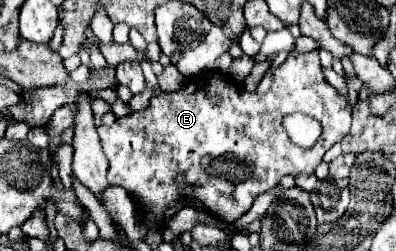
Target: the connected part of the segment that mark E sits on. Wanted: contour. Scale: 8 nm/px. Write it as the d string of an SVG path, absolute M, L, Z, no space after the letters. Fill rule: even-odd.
M312 50L288 56L286 62L274 70L274 82L264 96L240 92L228 76L210 70L190 78L190 82L178 92L162 92L150 102L148 108L118 118L112 126L102 124L98 128L98 136L106 158L110 160L108 184L126 188L136 200L138 214L144 218L160 224L166 220L166 210L182 202L192 202L222 220L238 220L252 208L256 196L278 184L284 174L298 176L308 170L314 174L326 150L348 134L350 112L352 110L348 102L324 78L318 50ZM292 112L310 114L322 122L324 132L320 140L308 150L292 144L286 130L282 128L282 118Z

